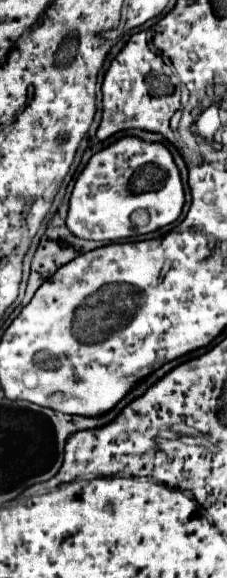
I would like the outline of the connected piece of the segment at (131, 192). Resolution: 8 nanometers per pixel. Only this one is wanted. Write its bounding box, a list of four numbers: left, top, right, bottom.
[66,136,184,242]

